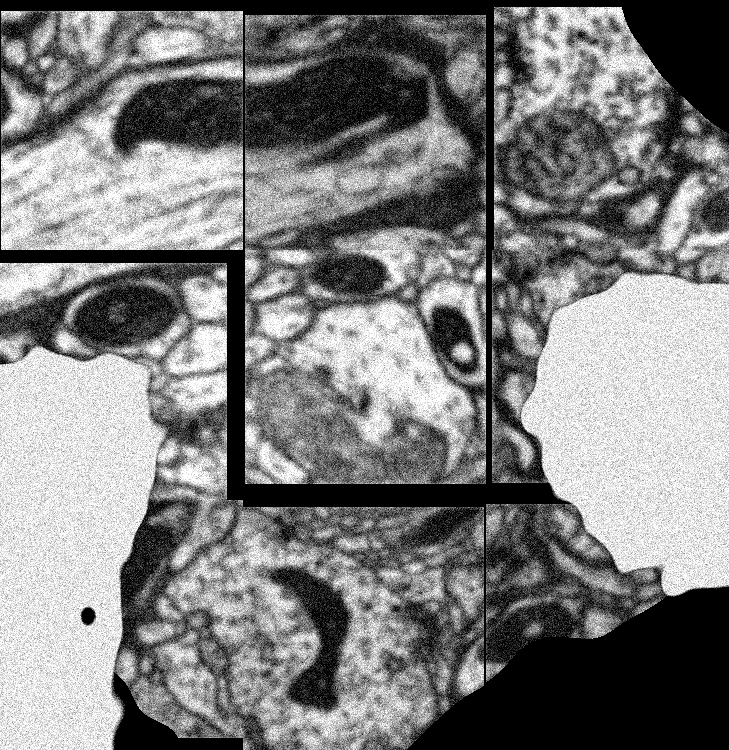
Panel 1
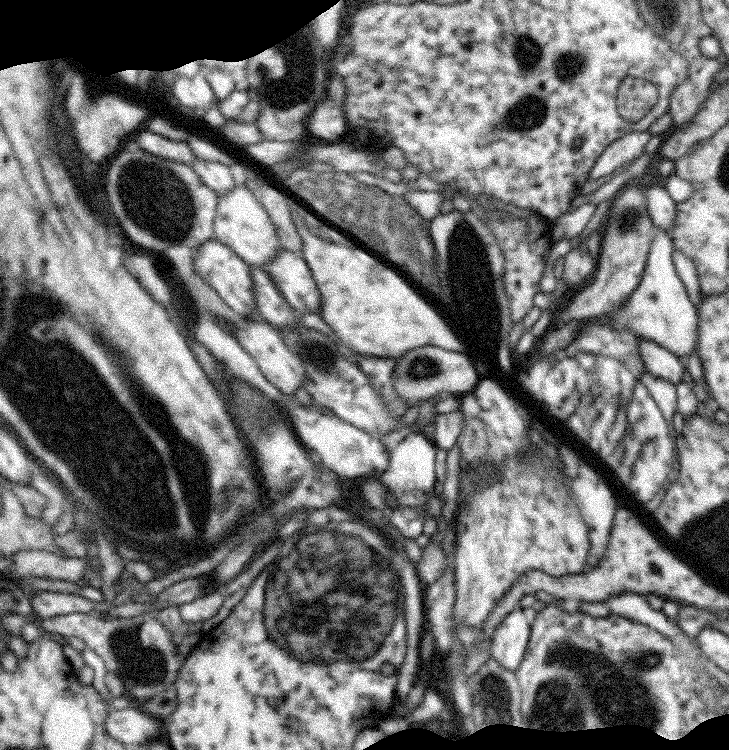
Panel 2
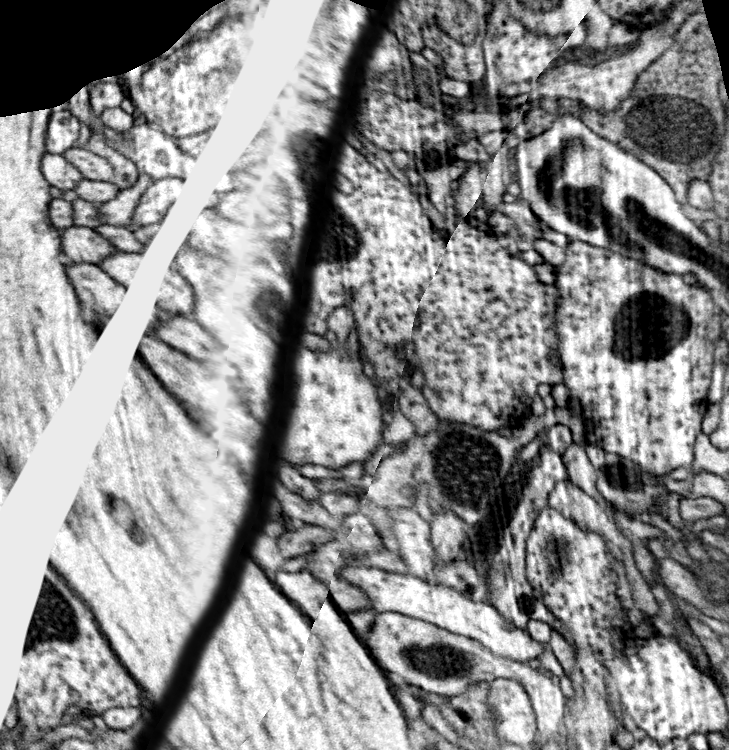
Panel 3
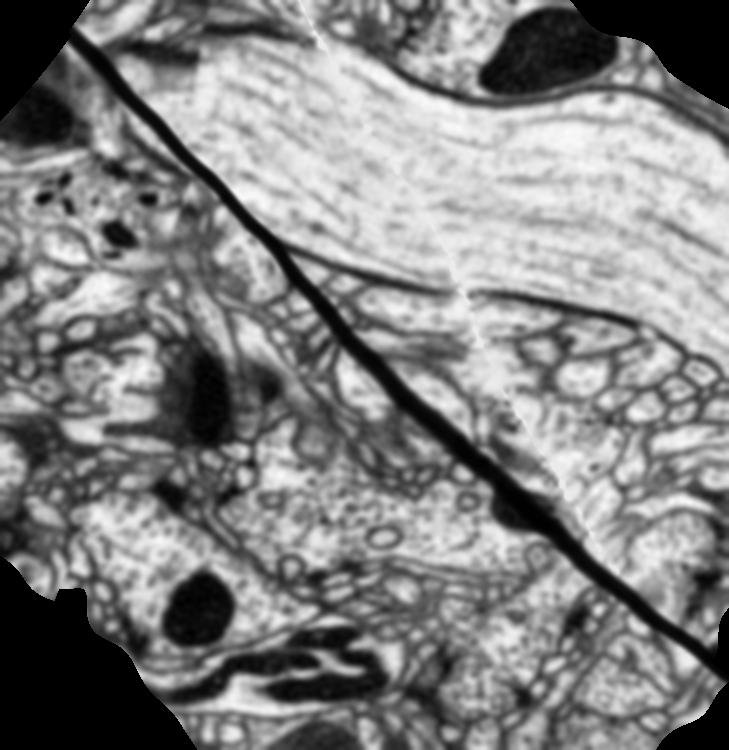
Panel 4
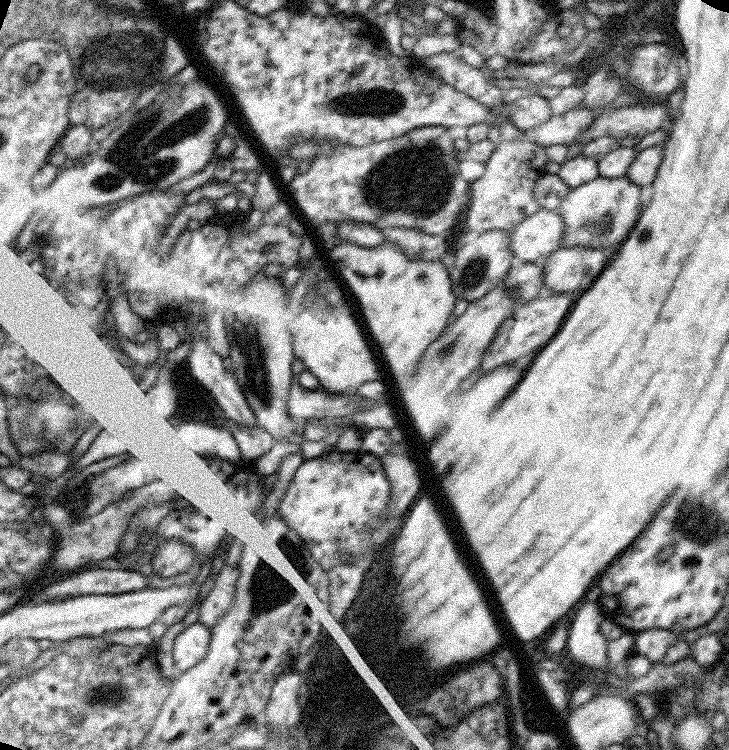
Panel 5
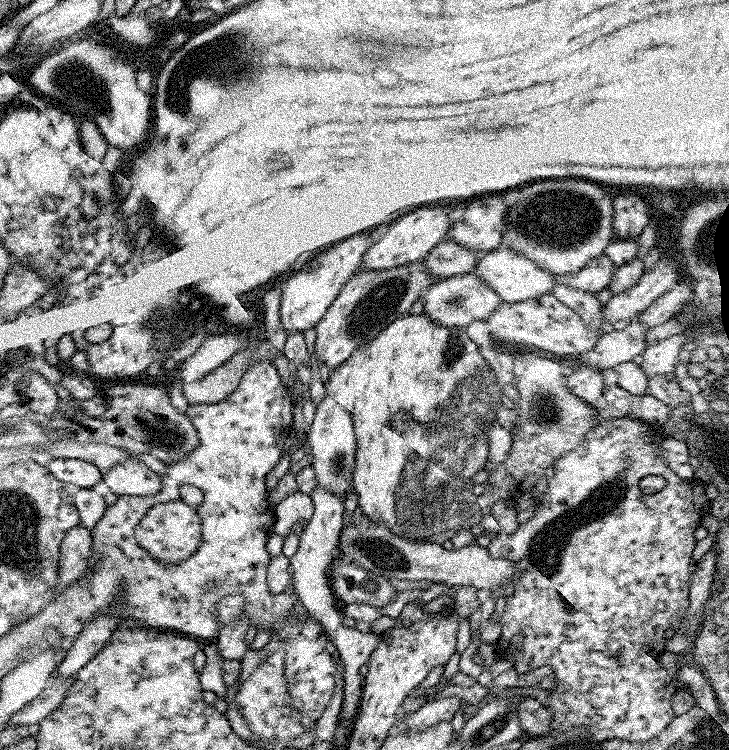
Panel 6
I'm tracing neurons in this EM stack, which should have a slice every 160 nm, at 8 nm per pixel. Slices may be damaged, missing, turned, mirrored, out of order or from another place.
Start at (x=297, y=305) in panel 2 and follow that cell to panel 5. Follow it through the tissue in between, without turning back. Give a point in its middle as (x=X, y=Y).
(x=481, y=264)

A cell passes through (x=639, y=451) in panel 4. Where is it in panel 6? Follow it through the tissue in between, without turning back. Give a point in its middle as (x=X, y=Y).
(x=659, y=358)

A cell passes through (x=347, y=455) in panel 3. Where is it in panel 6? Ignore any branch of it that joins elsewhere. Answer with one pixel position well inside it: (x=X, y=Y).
(x=404, y=427)

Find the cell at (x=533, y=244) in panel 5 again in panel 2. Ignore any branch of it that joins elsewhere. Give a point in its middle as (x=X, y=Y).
(x=240, y=221)

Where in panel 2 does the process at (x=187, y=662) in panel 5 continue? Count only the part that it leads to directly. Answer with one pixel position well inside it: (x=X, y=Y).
(x=508, y=645)

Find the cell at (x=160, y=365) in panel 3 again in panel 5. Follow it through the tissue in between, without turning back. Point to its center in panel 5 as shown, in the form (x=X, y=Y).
(x=532, y=324)

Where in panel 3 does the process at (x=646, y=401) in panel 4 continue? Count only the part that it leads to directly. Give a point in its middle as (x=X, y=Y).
(x=118, y=211)

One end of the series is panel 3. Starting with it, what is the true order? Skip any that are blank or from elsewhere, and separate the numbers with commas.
3, 4, 5, 6, 1, 2

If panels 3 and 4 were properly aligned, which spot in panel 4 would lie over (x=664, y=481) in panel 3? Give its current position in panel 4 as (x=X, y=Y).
(x=75, y=515)

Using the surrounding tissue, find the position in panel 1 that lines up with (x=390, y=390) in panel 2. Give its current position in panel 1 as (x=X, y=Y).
(x=432, y=300)

